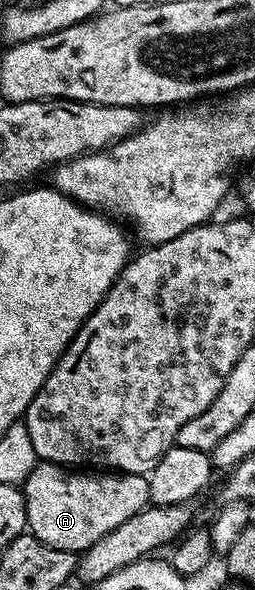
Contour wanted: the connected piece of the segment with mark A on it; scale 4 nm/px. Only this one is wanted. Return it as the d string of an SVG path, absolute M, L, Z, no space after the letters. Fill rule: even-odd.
M40 461L33 472L22 483L23 499L27 502L27 525L30 533L42 540L46 546L62 550L82 552L95 543L96 538L105 536L108 530L116 530L133 516L137 516L149 505L151 493L147 478L142 474L103 472L100 478L90 482L78 478L66 466ZM45 492L49 496L45 500Z

